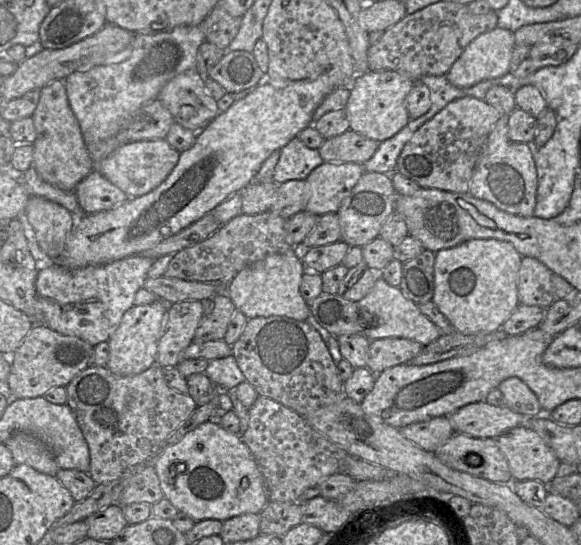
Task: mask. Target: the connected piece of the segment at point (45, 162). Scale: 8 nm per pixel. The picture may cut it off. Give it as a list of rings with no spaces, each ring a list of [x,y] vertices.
[[[54,80],[40,89],[39,102],[32,118],[36,130],[32,166],[45,182],[63,191],[73,192],[77,184],[94,170],[94,164],[62,80]]]

